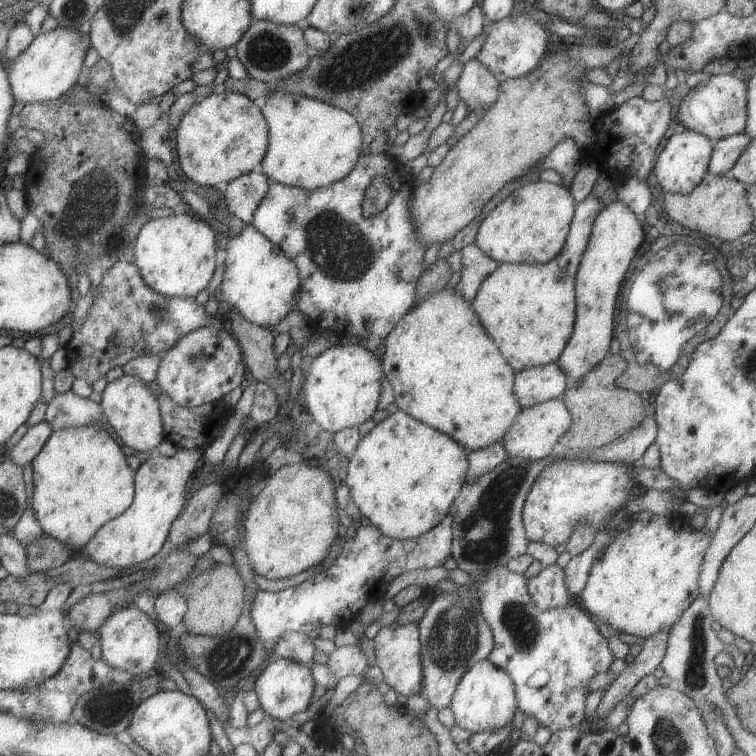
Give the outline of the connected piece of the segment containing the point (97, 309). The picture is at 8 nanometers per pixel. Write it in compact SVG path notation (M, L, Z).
M117 260L103 274L97 294L93 297L87 317L72 328L70 339L63 346L66 368L74 378L93 384L115 366L123 366L141 355L163 354L175 342L197 328L225 327L225 318L208 314L205 306L197 304L193 296L164 298L147 286L137 272L137 266Z

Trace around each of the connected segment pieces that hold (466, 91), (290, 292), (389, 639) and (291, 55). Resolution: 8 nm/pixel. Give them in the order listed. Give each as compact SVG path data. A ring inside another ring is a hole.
M472 57L463 64L462 71L454 84L459 103L462 102L468 109L483 110L489 108L500 93L500 83L493 78L493 74Z
M251 222L245 224L237 236L231 236L224 251L225 272L219 286L222 301L237 310L243 320L271 328L296 308L299 292L297 266L279 250L279 246L257 232Z
M396 621L382 626L371 640L375 647L375 666L383 675L383 681L401 696L411 696L421 690L421 662L419 650L421 645L418 637L418 626L413 624L398 625Z
M251 17L245 34L235 44L236 57L245 67L250 79L277 84L285 76L307 66L312 53L309 51L302 29L297 25L275 24L269 20L255 20Z

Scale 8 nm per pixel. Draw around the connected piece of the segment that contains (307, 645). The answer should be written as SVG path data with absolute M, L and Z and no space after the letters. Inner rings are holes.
M297 631L285 632L275 640L275 644L271 646L271 652L310 667L314 662L315 646L312 644L312 635L310 634L306 635Z

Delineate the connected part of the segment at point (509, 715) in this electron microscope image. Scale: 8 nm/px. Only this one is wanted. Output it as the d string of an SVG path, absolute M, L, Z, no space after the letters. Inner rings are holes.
M487 659L467 665L461 680L455 687L449 706L454 716L454 724L472 733L499 730L511 724L517 701L511 677Z

